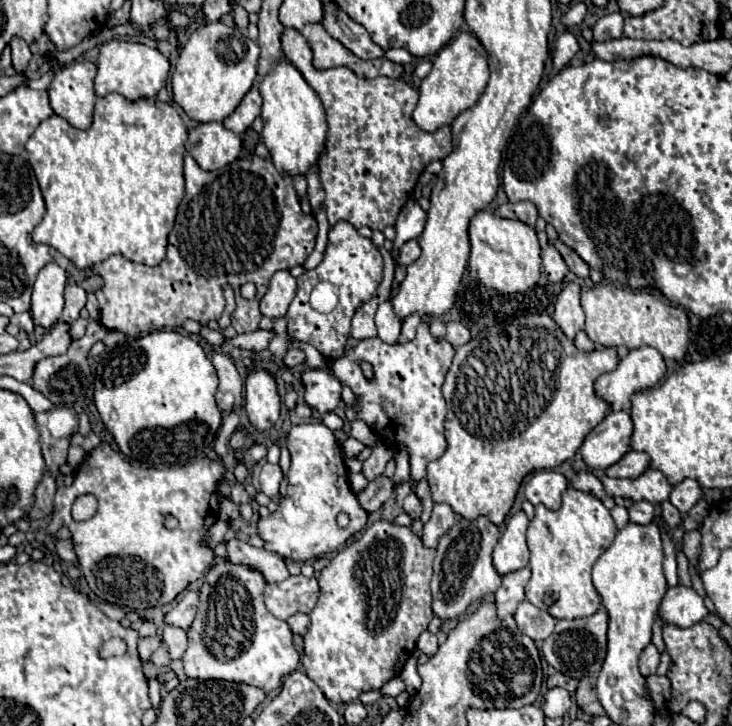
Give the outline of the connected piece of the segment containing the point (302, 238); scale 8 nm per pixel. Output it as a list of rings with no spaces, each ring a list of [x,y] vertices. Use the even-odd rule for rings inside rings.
[[[186,154],[184,178],[186,196],[170,232],[166,258],[158,266],[148,268],[124,256],[110,256],[92,268],[92,272],[104,278],[104,286],[96,292],[96,298],[100,302],[100,322],[108,330],[140,336],[154,330],[178,328],[188,318],[202,326],[218,320],[224,312],[224,296],[220,290],[222,254],[222,284],[232,282],[238,296],[238,306],[230,314],[232,326],[238,334],[254,332],[262,318],[258,302],[266,294],[272,274],[304,264],[306,256],[314,250],[318,224],[312,216],[302,214],[292,180],[282,176],[272,160],[252,154],[208,172]],[[244,282],[254,282],[254,302],[240,296]]]

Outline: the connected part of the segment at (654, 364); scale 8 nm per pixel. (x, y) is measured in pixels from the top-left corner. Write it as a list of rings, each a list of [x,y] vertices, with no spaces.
[[[642,346],[642,348],[630,350],[628,356],[618,364],[618,368],[614,372],[600,376],[594,382],[594,392],[598,398],[602,398],[604,402],[610,404],[610,410],[628,410],[631,408],[632,394],[638,390],[654,388],[664,374],[666,374],[666,364],[664,364],[664,358],[660,356],[660,352],[650,346]]]

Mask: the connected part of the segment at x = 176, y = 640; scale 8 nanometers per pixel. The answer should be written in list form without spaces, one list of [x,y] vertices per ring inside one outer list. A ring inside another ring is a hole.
[[[164,628],[162,632],[162,642],[166,644],[168,648],[168,656],[170,660],[178,660],[184,656],[186,652],[186,646],[188,646],[188,640],[186,640],[186,632],[182,628]]]

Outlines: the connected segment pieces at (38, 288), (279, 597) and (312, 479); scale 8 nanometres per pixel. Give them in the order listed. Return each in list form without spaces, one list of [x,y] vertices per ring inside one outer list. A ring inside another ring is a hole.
[[[50,262],[40,270],[34,282],[30,306],[32,320],[36,326],[50,330],[52,324],[60,320],[64,308],[64,286],[66,272],[56,262]]]
[[[290,576],[276,584],[266,584],[264,604],[280,620],[288,620],[296,612],[308,614],[318,600],[318,582],[316,578]]]
[[[316,422],[296,424],[288,434],[286,444],[292,458],[288,490],[286,496],[280,498],[278,510],[268,518],[258,520],[258,536],[264,540],[264,550],[276,552],[282,558],[292,558],[294,562],[310,562],[336,552],[352,536],[364,530],[368,514],[350,488],[344,452],[330,428]],[[340,512],[346,512],[350,518],[346,528],[340,528],[336,522]]]

